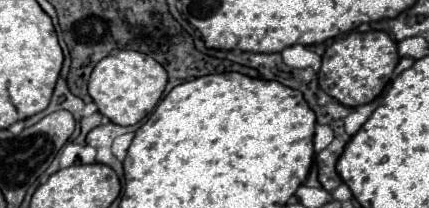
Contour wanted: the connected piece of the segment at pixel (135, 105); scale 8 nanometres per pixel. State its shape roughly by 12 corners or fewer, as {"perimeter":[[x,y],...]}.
{"perimeter":[[135,50],[105,56],[89,96],[113,124],[141,122],[165,68]]}

